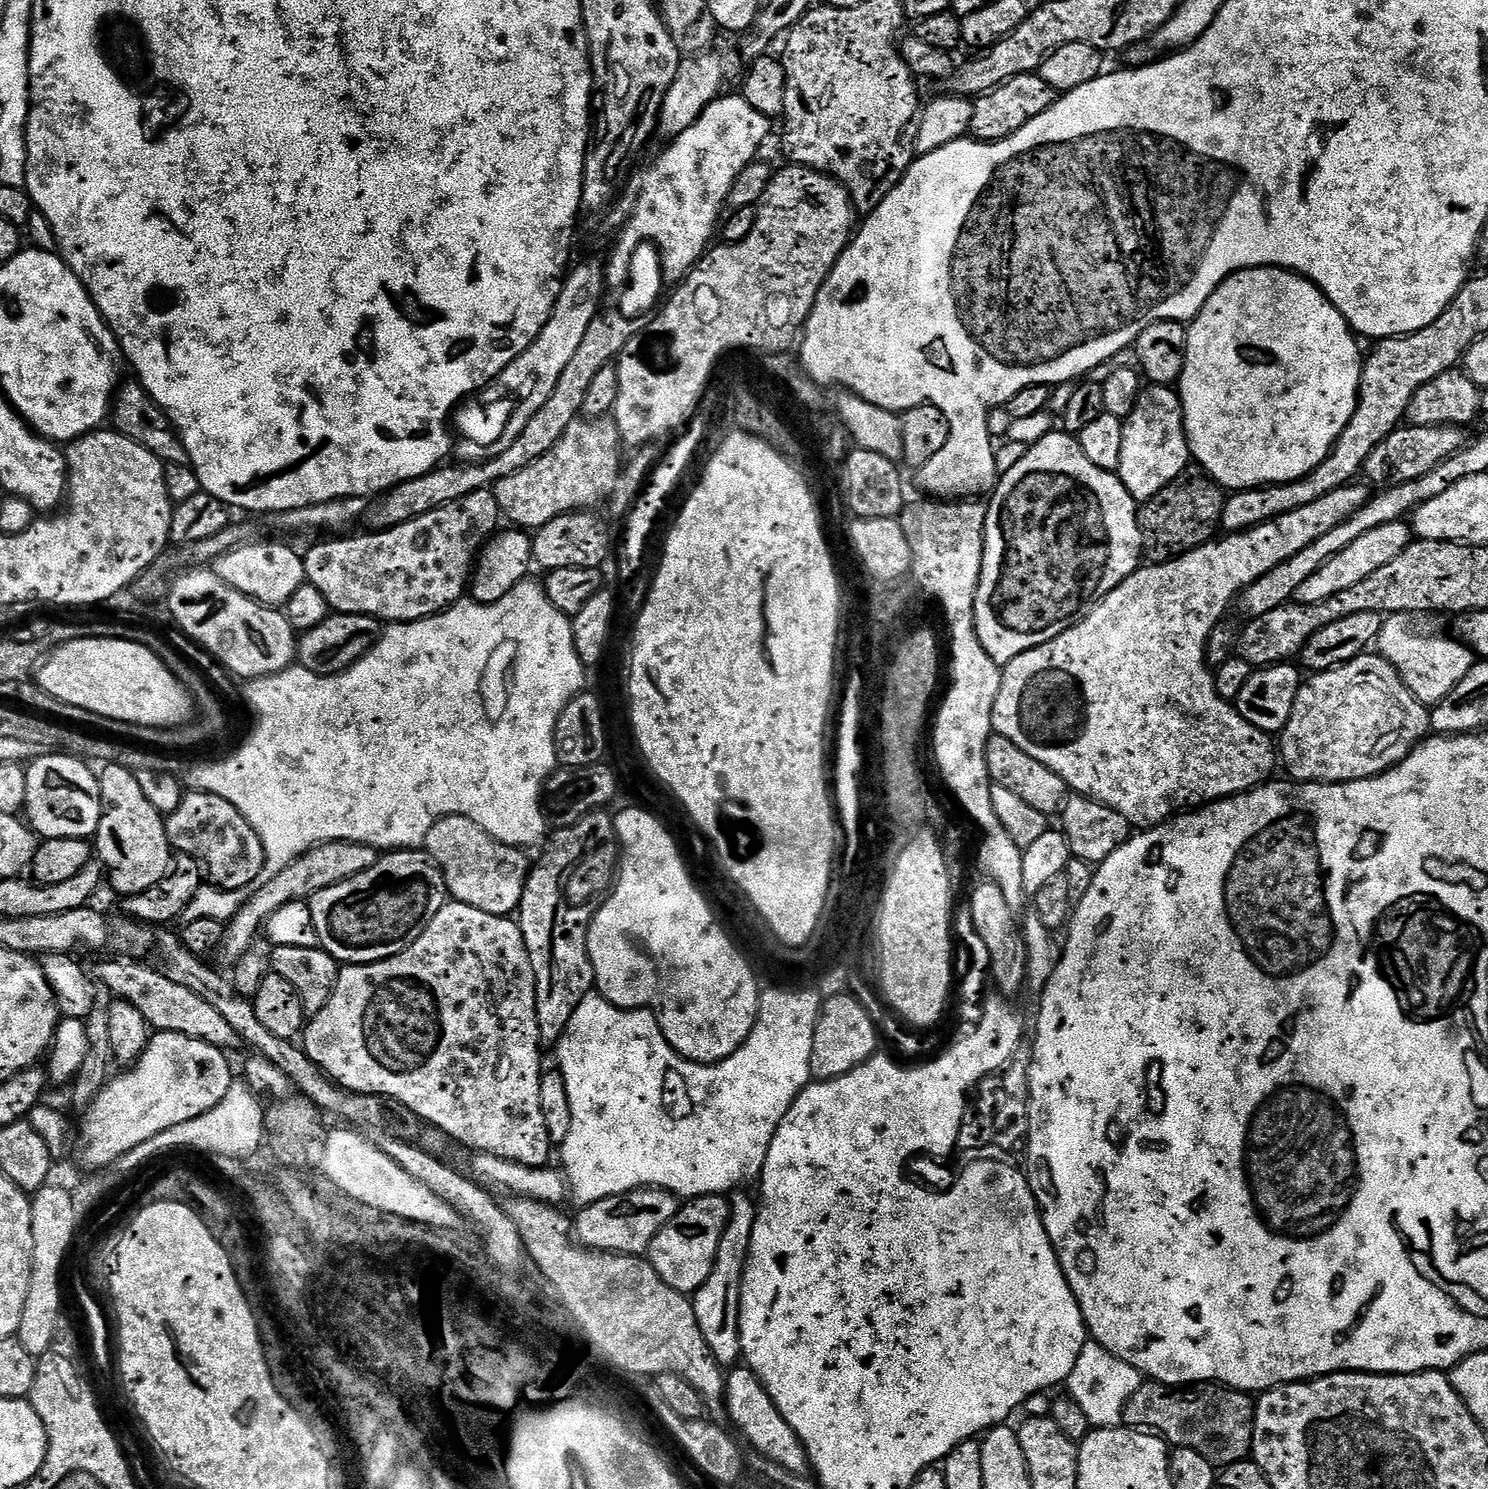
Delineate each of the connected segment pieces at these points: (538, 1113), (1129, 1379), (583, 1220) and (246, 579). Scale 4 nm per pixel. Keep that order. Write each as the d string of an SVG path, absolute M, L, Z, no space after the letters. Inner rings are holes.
M445 902L442 910L438 910L438 914L434 914L434 918L430 918L430 926L426 926L426 930L422 930L422 938L418 938L418 942L414 942L406 950L402 950L402 954L398 954L389 960L379 960L373 964L350 964L339 969L336 985L332 987L332 997L326 1002L326 1006L322 1006L322 1010L318 1010L316 1016L311 1017L307 1021L306 1027L302 1033L302 1047L307 1056L310 1057L315 1064L323 1070L331 1080L335 1080L342 1088L347 1088L350 1092L361 1092L364 1096L378 1096L392 1100L397 1100L400 1104L405 1104L410 1111L416 1116L421 1116L428 1124L433 1124L440 1132L445 1132L452 1140L457 1140L460 1144L465 1144L468 1148L473 1148L473 1153L479 1154L485 1152L491 1156L497 1156L503 1160L510 1162L518 1162L522 1166L530 1166L531 1168L542 1168L549 1163L548 1160L553 1159L554 1145L550 1142L550 1134L546 1134L546 1118L542 1118L542 1102L538 1102L538 1090L540 1089L540 1078L542 1075L542 1067L540 1068L540 1051L542 1045L540 1042L540 1031L538 1030L538 1014L536 1013L536 987L534 986L534 966L530 966L530 954L526 950L526 938L522 938L522 930L519 923L515 919L507 916L495 916L494 914L486 914L486 910L478 910L474 906L466 906L455 902Z
M1089 1342L1082 1346L1082 1354L1078 1354L1078 1362L1074 1362L1074 1370L1068 1375L1066 1389L1071 1399L1082 1406L1089 1425L1093 1429L1119 1428L1124 1424L1124 1411L1140 1389L1142 1377L1138 1369L1130 1366L1122 1358L1110 1354L1101 1344Z
M636 1188L610 1198L602 1198L593 1204L583 1205L574 1216L574 1235L585 1248L593 1252L617 1252L623 1256L644 1256L650 1242L678 1214L681 1197L665 1188Z
M260 540L257 544L245 542L238 548L232 548L213 560L210 567L213 572L226 582L226 586L234 586L242 594L254 598L260 604L283 606L294 595L294 590L302 586L304 578L304 557L295 552L288 544L275 544L272 540Z

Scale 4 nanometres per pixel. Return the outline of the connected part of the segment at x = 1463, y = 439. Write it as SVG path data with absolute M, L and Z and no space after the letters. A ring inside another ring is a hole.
M1408 424L1396 428L1382 442L1378 442L1378 446L1374 446L1374 454L1366 458L1363 479L1369 485L1388 486L1395 480L1403 482L1422 478L1422 474L1430 474L1434 466L1446 462L1446 458L1458 454L1458 450L1468 446L1470 436L1469 433L1464 432L1467 431L1458 424L1443 424L1442 426Z

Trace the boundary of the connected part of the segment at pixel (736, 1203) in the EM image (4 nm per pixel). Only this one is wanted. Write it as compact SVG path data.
M736 1190L731 1193L728 1209L728 1225L722 1234L722 1242L718 1242L718 1254L714 1258L714 1270L710 1270L710 1278L702 1282L702 1286L690 1299L694 1306L694 1318L698 1318L698 1330L702 1330L702 1338L706 1338L706 1346L714 1354L721 1366L732 1366L741 1359L740 1350L740 1295L742 1294L742 1278L748 1265L750 1254L750 1238L754 1234L757 1201L746 1193Z

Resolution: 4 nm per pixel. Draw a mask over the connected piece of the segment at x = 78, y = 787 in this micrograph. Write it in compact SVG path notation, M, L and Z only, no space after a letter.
M43 754L37 755L35 759L27 765L26 771L28 777L26 778L26 820L30 825L33 832L36 833L37 837L53 840L54 838L92 838L95 837L98 826L100 825L100 815L102 814L102 806L100 805L100 781L95 771L91 772L87 768L89 765L85 763L83 759L77 758L72 754L56 754L60 756L43 756Z

